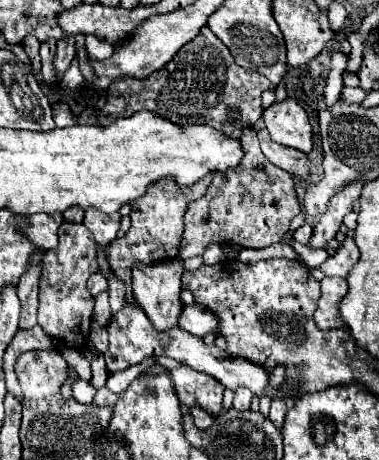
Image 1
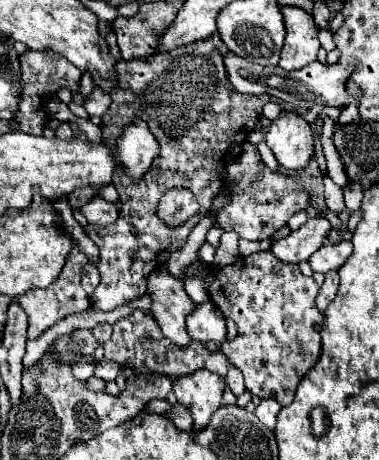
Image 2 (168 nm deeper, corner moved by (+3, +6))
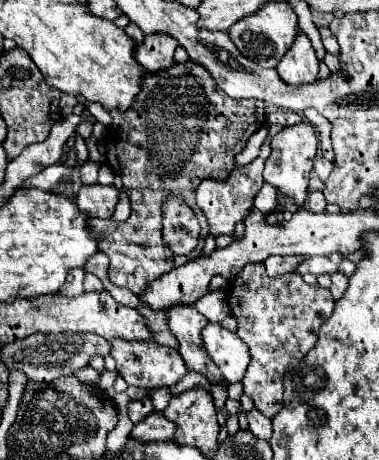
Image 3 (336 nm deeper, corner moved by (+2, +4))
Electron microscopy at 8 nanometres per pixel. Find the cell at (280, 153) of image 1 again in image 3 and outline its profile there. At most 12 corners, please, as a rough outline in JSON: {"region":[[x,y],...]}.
{"region":[[265,183],[255,197],[255,209],[267,215],[275,209],[277,189]]}

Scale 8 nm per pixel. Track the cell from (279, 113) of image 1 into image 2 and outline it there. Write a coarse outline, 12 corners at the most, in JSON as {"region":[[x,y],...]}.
{"region":[[294,111],[270,123],[264,141],[286,169],[314,151],[312,127]]}

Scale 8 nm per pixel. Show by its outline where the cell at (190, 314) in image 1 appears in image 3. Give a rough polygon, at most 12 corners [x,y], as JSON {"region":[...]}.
{"region":[[209,323],[201,335],[227,383],[241,381],[249,349],[237,333]]}

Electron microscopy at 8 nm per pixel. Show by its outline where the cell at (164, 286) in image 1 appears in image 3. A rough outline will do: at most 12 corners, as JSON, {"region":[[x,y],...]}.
{"region":[[193,305],[171,307],[169,329],[189,371],[227,385],[203,347],[209,321]]}

